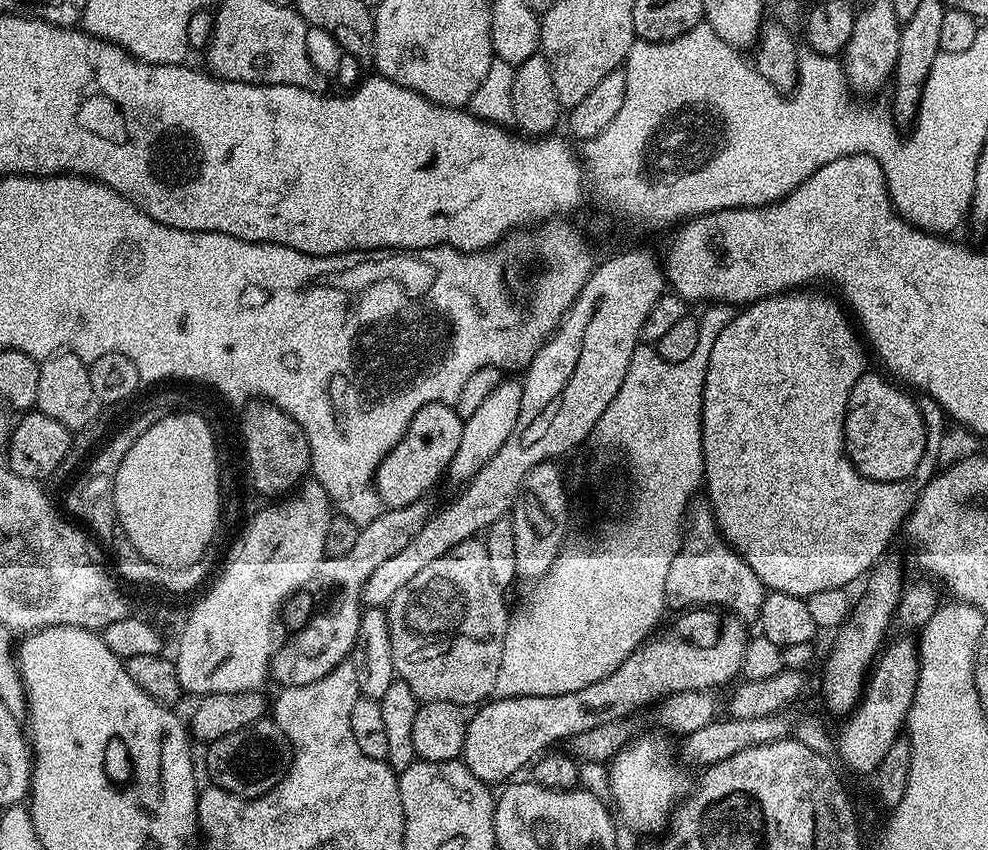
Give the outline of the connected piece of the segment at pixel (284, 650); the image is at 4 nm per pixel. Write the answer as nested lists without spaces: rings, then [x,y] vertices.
[[[421,498],[401,508],[389,508],[381,511],[380,516],[374,518],[374,522],[361,527],[358,542],[354,546],[354,550],[350,550],[350,554],[330,556],[323,561],[324,601],[321,602],[320,609],[285,644],[283,641],[273,653],[270,676],[273,681],[277,680],[277,685],[289,688],[290,686],[306,686],[310,682],[318,682],[318,678],[326,678],[326,674],[330,674],[330,670],[345,663],[353,655],[358,638],[358,626],[362,615],[362,597],[366,582],[374,574],[374,570],[378,570],[378,566],[382,566],[382,562],[387,562],[393,554],[398,554],[398,550],[402,550],[406,546],[406,542],[410,542],[410,538],[414,538],[414,534],[418,534],[418,530],[422,530],[422,526],[428,521],[430,515],[426,501],[427,499]]]

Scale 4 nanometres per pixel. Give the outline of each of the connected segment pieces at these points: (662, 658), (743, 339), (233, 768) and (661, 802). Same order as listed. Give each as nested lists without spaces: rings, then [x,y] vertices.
[[[697,606],[691,610],[684,610],[680,616],[664,633],[653,635],[643,646],[636,649],[602,682],[594,682],[594,686],[586,686],[582,690],[574,690],[570,694],[554,694],[553,696],[512,696],[492,698],[481,703],[471,713],[468,720],[468,729],[464,739],[462,759],[465,766],[484,784],[489,786],[503,785],[511,781],[515,772],[529,767],[536,757],[543,756],[559,740],[570,742],[582,730],[594,730],[594,726],[602,726],[606,722],[628,720],[631,712],[647,706],[651,700],[663,701],[665,696],[673,696],[679,692],[707,692],[717,690],[723,684],[731,682],[735,676],[741,675],[742,658],[746,654],[746,646],[750,639],[745,621],[711,606]]]
[[[793,290],[785,292],[778,296],[767,296],[764,300],[758,300],[755,304],[741,307],[739,311],[733,315],[731,322],[722,330],[722,334],[718,334],[718,338],[714,338],[714,350],[710,350],[710,362],[706,370],[706,378],[704,379],[704,397],[702,398],[702,450],[704,451],[704,479],[703,487],[708,487],[708,497],[706,503],[712,510],[712,516],[716,520],[716,525],[720,528],[720,534],[726,543],[736,552],[743,556],[744,560],[750,566],[750,570],[754,570],[754,574],[758,574],[758,578],[764,583],[765,589],[774,592],[785,592],[786,594],[794,594],[807,598],[818,591],[830,590],[831,588],[847,589],[848,584],[852,584],[856,579],[859,581],[861,577],[872,571],[876,567],[878,561],[885,555],[884,551],[888,548],[888,543],[896,536],[896,531],[905,527],[908,514],[912,510],[913,504],[916,503],[918,495],[917,485],[912,482],[888,484],[886,481],[870,481],[857,472],[851,461],[848,460],[844,451],[844,416],[847,414],[848,396],[851,394],[851,388],[858,382],[861,375],[866,372],[864,366],[864,352],[866,356],[866,348],[862,343],[861,337],[858,335],[857,329],[854,327],[853,321],[850,319],[849,313],[835,299],[831,300],[828,296],[823,296],[820,290]]]
[[[268,718],[234,734],[226,734],[220,740],[213,740],[207,748],[211,783],[245,798],[265,796],[271,788],[278,786],[278,782],[284,780],[288,767],[292,765],[292,744],[284,737],[283,730]]]
[[[644,736],[641,740],[639,737],[627,744],[610,761],[608,770],[610,796],[613,801],[616,799],[619,819],[624,819],[636,832],[654,832],[662,825],[665,827],[676,805],[690,791],[687,774],[680,772],[681,765],[676,764],[672,764],[667,742],[656,736]]]

